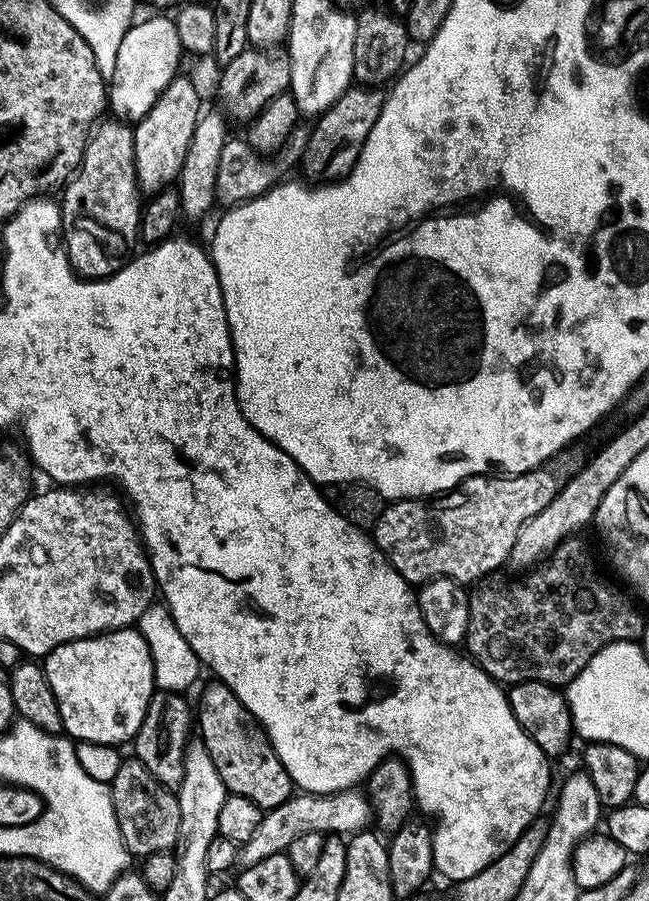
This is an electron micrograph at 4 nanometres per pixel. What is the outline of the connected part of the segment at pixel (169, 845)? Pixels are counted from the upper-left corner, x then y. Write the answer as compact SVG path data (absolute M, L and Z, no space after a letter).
M124 758L118 766L117 776L110 783L112 805L124 844L133 857L143 858L159 852L172 852L178 838L178 798L175 791L163 788L135 758Z

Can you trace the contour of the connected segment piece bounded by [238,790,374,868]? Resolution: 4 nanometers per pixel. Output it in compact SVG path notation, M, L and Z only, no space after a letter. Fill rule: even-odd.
M349 790L346 792L335 792L332 796L314 796L311 794L293 794L289 800L282 802L282 806L269 808L263 813L258 822L258 830L250 834L250 838L243 841L238 848L238 864L240 868L249 868L254 866L254 862L262 862L262 858L270 858L270 854L287 852L290 842L294 838L299 838L301 834L310 834L311 832L323 832L325 834L335 834L341 838L351 837L357 832L363 832L369 827L374 813L372 805L368 803L367 795L360 790Z

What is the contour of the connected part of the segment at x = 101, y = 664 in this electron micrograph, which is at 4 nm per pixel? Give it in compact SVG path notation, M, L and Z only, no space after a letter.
M129 626L116 628L113 632L101 632L99 636L71 640L49 652L42 663L50 690L54 690L54 698L58 698L64 732L73 741L113 746L123 746L127 740L128 743L135 741L142 718L146 718L146 706L156 688L150 646L146 646L146 638L142 638L139 630Z

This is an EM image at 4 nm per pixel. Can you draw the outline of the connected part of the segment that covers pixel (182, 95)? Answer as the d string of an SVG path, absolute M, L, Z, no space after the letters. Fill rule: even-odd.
M177 74L162 90L154 106L142 119L135 121L132 137L134 138L134 162L136 163L136 182L145 193L159 192L169 187L179 177L194 126L200 121L200 92L196 84L185 74Z

